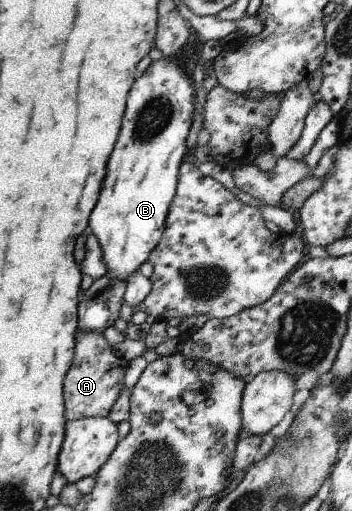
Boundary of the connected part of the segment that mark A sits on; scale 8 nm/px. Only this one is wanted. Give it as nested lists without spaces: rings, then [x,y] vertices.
[[[81,333],[75,337],[73,363],[65,375],[63,397],[65,417],[69,421],[88,417],[108,417],[119,393],[125,385],[125,371],[129,361],[115,356],[113,345],[105,339],[104,333]]]

